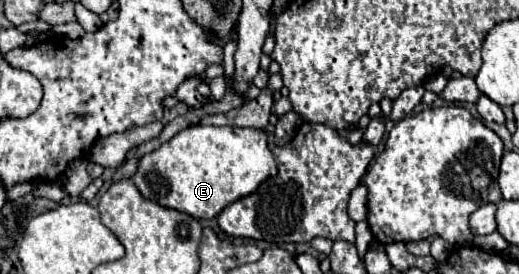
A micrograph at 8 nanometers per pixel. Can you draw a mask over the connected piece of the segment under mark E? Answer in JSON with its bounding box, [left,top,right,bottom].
[134,126,278,218]

